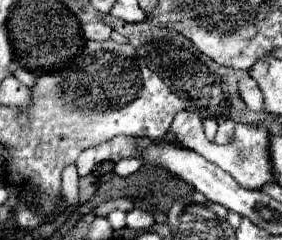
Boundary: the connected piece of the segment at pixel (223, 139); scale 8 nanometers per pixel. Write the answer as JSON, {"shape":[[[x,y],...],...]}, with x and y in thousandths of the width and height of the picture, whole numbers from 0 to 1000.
{"shape":[[[798,500],[777,517],[770,567],[762,567],[762,600],[812,600],[826,592],[826,558],[833,558],[833,508],[826,500]]]}

